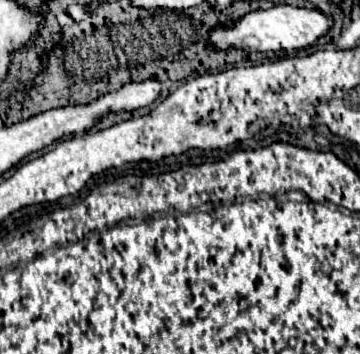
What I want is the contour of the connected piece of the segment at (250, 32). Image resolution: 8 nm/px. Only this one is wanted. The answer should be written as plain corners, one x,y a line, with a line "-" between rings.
278,4
274,8
268,8
268,10
256,10
252,14
246,14
232,28
216,28
210,36
210,40
216,48
236,46
236,48
252,50
252,52
298,50
298,48
314,44
320,36
330,32
332,24
334,24
334,18
318,8
298,8
298,6

